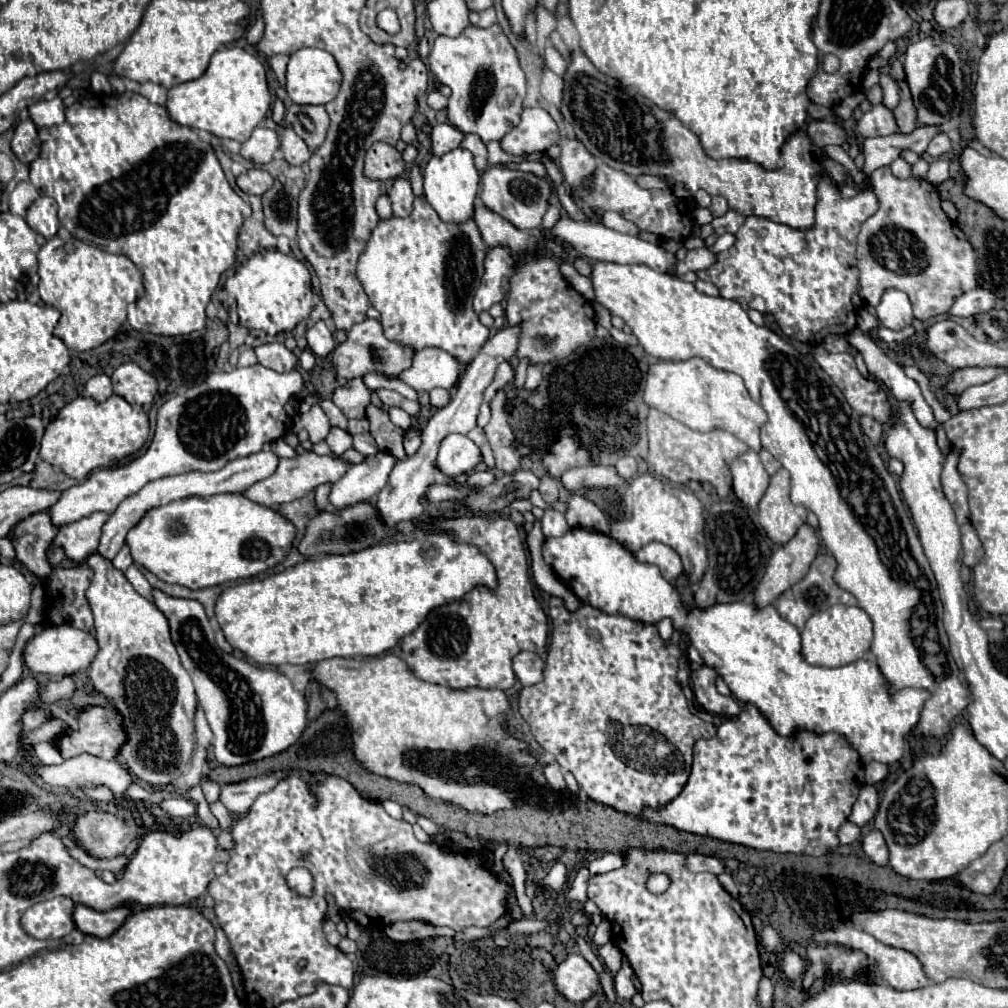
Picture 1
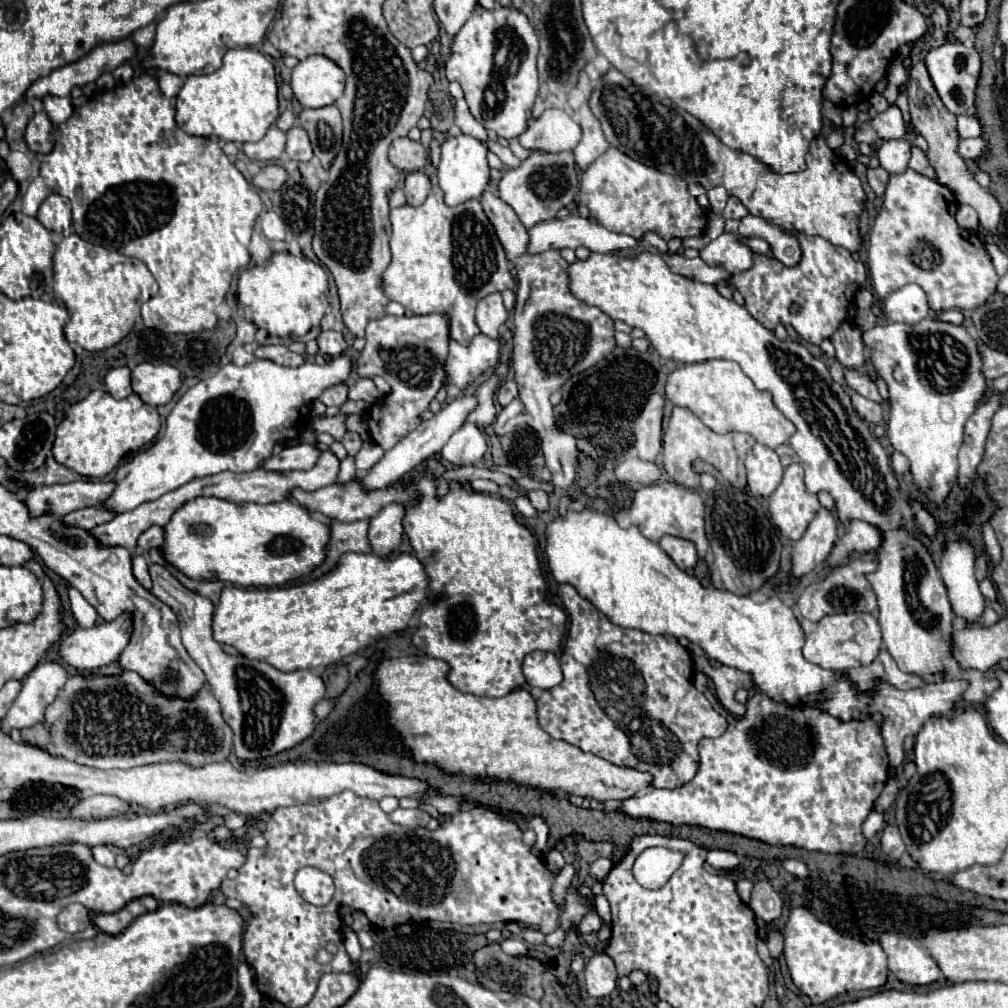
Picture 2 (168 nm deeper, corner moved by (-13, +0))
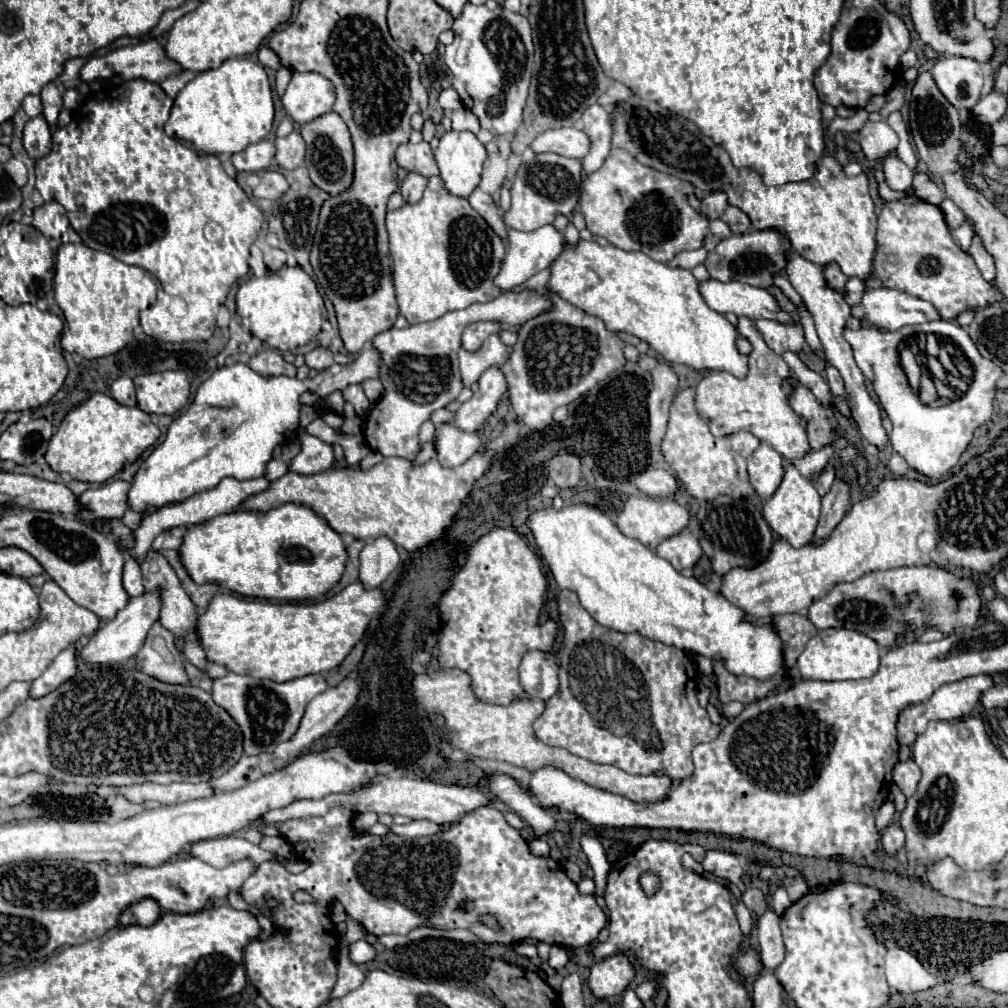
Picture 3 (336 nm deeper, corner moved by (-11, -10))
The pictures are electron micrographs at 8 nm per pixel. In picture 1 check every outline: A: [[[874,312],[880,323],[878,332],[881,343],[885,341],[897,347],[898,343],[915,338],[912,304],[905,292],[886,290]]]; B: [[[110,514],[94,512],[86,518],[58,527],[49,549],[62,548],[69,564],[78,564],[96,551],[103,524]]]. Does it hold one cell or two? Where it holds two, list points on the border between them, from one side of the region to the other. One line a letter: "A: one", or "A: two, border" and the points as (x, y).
A: two, border (879, 324), (893, 330), (900, 330), (907, 325), (914, 324)
B: one

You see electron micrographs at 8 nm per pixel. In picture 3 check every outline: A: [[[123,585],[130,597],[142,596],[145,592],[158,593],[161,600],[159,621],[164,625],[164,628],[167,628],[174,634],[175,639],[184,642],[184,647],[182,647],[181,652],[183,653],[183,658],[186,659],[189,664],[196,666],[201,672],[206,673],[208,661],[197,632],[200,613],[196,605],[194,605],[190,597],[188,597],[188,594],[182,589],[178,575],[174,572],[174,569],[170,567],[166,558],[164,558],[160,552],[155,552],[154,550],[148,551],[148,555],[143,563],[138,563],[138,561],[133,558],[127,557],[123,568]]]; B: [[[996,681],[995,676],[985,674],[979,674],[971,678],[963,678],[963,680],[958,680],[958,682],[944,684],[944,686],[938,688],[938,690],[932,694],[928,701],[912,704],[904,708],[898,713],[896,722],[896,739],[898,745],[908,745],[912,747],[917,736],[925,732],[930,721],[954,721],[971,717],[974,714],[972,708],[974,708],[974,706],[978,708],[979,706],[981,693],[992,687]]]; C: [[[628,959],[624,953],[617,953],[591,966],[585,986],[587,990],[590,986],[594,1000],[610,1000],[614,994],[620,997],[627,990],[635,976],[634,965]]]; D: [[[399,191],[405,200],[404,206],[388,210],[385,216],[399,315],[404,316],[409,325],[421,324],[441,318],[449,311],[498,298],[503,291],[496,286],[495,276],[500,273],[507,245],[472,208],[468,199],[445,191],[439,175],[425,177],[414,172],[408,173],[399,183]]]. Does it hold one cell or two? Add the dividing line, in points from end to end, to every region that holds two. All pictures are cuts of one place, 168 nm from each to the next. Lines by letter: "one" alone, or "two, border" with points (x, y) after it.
A: two, border (141, 563), (140, 569), (145, 591)
B: one
C: one
D: two, border (429, 177), (419, 200), (414, 203), (405, 203)

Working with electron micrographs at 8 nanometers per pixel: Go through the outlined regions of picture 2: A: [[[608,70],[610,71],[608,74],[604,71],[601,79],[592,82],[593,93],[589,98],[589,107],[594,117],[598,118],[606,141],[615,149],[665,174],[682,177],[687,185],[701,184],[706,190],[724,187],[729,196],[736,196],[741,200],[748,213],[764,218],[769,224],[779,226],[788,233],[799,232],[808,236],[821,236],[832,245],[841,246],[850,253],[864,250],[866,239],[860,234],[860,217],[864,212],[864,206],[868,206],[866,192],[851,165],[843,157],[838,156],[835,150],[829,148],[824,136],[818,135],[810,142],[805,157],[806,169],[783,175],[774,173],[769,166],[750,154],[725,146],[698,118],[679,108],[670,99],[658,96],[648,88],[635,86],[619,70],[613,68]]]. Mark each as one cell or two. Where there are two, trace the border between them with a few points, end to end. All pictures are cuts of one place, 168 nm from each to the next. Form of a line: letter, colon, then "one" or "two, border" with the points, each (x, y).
A: one

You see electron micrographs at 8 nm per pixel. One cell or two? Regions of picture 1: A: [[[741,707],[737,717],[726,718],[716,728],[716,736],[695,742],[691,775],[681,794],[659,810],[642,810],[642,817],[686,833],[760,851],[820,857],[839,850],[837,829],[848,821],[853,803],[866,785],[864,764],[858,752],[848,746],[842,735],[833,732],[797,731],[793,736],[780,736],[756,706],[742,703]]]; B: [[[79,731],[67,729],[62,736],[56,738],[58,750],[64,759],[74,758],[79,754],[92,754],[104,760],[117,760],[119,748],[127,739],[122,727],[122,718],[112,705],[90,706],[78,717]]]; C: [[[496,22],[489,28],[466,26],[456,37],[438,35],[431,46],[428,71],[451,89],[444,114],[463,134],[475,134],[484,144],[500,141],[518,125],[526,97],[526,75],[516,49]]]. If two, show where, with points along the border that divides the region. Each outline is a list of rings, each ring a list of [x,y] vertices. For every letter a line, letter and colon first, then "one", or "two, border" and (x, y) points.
A: one
B: one
C: one

